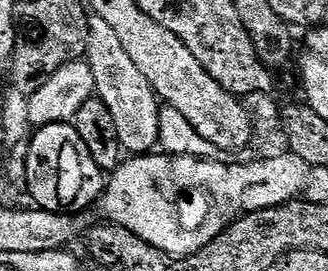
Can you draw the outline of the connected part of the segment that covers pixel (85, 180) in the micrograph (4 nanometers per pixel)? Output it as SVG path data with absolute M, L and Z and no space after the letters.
M58 122L38 127L31 138L31 147L27 150L27 190L36 207L54 214L78 215L98 203L105 189L105 174L100 170L89 148L79 139L77 128L71 122Z

